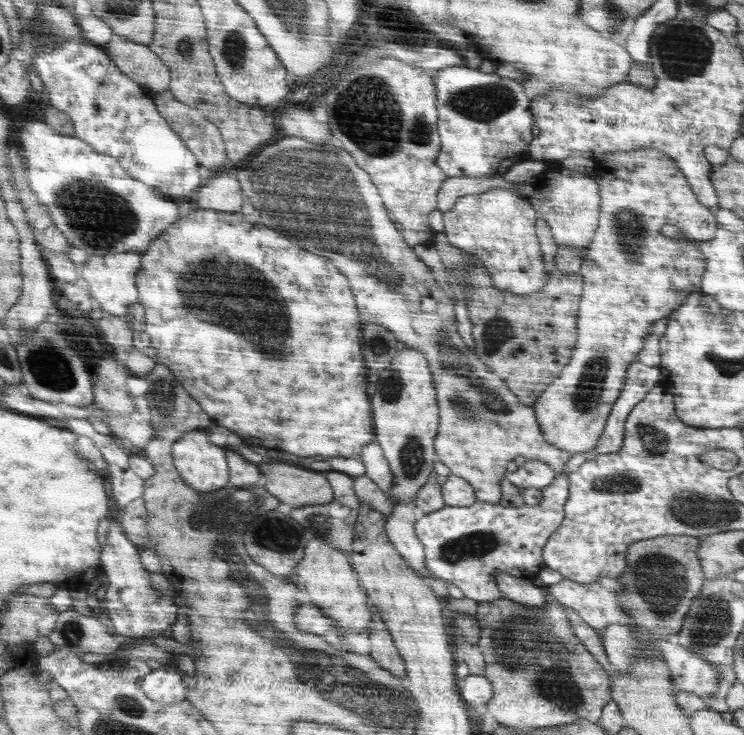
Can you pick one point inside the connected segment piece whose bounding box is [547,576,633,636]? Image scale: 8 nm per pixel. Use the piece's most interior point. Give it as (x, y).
(597, 604)

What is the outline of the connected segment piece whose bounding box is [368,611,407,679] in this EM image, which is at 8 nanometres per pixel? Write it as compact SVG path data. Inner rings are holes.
M374 611L374 619L368 628L370 640L370 656L378 666L388 672L405 679L407 676L404 659L393 641L393 635L381 617Z

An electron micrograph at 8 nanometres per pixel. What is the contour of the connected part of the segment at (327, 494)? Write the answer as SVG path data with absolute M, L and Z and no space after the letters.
M260 464L258 468L268 478L266 490L280 503L294 508L332 502L332 488L322 471L310 472L294 464Z

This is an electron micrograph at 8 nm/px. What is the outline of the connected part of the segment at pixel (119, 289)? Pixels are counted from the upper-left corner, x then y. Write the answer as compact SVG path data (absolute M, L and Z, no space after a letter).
M136 251L120 254L89 256L86 263L80 265L80 279L88 282L91 296L104 314L110 316L127 316L130 305L140 300L137 291L136 276L141 270L143 253Z

